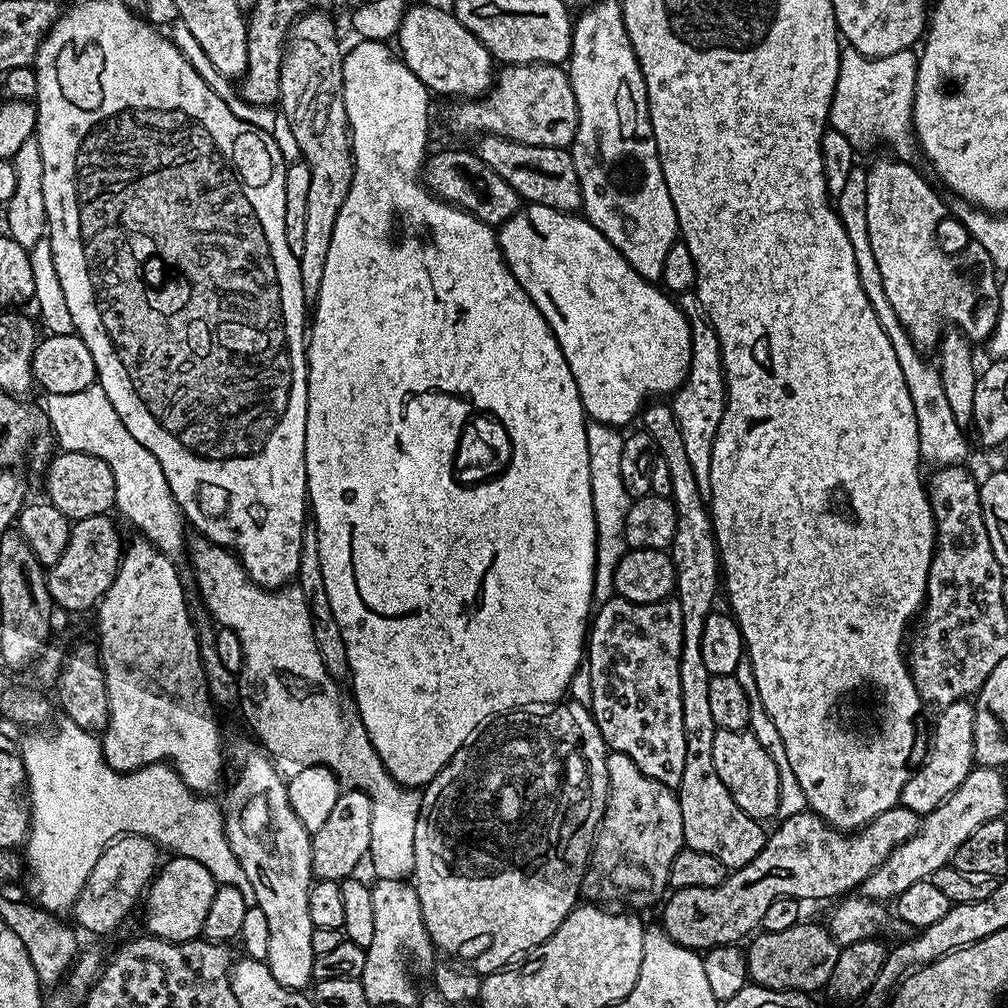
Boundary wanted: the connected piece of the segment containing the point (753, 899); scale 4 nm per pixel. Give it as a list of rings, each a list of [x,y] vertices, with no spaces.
[[[903,806],[882,810],[882,814],[859,829],[858,834],[833,828],[811,810],[785,816],[779,822],[781,824],[770,832],[754,862],[729,871],[718,886],[677,888],[671,893],[672,897],[669,895],[663,901],[662,927],[674,942],[693,950],[736,944],[743,936],[751,937],[760,928],[762,914],[766,914],[770,902],[782,898],[801,902],[831,901],[855,893],[866,878],[890,858],[894,849],[919,832],[921,817]]]

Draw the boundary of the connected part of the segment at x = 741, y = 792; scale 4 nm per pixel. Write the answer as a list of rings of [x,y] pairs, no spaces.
[[[716,729],[714,734],[714,770],[718,770],[718,778],[730,790],[730,798],[738,802],[741,808],[751,820],[767,822],[771,816],[778,813],[778,766],[770,754],[758,742],[758,738],[750,730],[739,732],[738,730]]]

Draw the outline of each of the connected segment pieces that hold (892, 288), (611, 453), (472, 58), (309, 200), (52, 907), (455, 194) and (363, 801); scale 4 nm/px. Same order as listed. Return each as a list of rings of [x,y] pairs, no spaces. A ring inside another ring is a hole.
[[[887,158],[888,160],[876,160],[872,164],[872,168],[867,169],[868,177],[866,178],[866,226],[870,230],[870,250],[874,250],[874,259],[878,261],[878,270],[882,274],[882,287],[886,289],[886,298],[890,298],[890,306],[894,306],[894,314],[898,314],[898,322],[902,322],[902,326],[906,330],[906,334],[910,334],[910,338],[921,350],[935,349],[940,343],[941,336],[946,331],[946,326],[959,330],[973,342],[987,341],[991,336],[994,326],[998,322],[998,276],[995,271],[988,272],[967,272],[958,261],[952,256],[947,256],[942,249],[936,245],[936,227],[940,224],[944,212],[946,216],[946,204],[940,201],[940,196],[912,169],[911,163],[895,158]]]
[[[589,423],[586,430],[586,450],[590,454],[590,498],[594,502],[594,526],[596,527],[596,569],[594,570],[593,601],[605,604],[616,595],[614,570],[628,553],[626,542],[626,514],[633,499],[622,486],[622,442],[624,436],[609,424]]]
[[[415,4],[409,7],[408,12],[402,18],[402,26],[398,33],[400,40],[399,55],[404,64],[411,70],[418,79],[428,87],[429,93],[441,92],[444,96],[464,96],[460,98],[479,98],[494,83],[494,57],[488,53],[486,46],[466,26],[458,22],[458,18],[452,15],[451,11],[435,8],[432,4]]]
[[[313,10],[299,16],[288,32],[284,61],[280,71],[280,99],[278,108],[284,111],[288,132],[301,152],[302,163],[310,170],[310,190],[306,193],[306,234],[302,238],[300,273],[305,301],[315,301],[322,286],[322,270],[326,270],[326,254],[330,238],[334,234],[334,222],[338,222],[338,210],[346,202],[346,194],[352,185],[352,137],[348,131],[348,115],[344,105],[344,52],[336,41],[336,24],[324,10]]]
[[[66,718],[61,719],[61,724],[53,732],[48,731],[33,731],[18,744],[31,807],[31,820],[27,839],[22,844],[22,857],[27,868],[27,895],[38,907],[53,914],[67,913],[72,909],[82,886],[86,886],[86,878],[90,878],[88,864],[98,862],[102,850],[106,850],[108,844],[126,835],[147,838],[161,849],[173,848],[171,851],[177,856],[202,862],[202,866],[206,866],[206,870],[210,870],[216,879],[217,885],[234,886],[234,890],[242,894],[242,902],[246,902],[248,908],[256,907],[254,890],[242,866],[238,866],[238,860],[234,858],[224,833],[221,805],[216,805],[211,795],[193,792],[170,764],[151,764],[139,768],[137,772],[115,772],[104,760],[101,741],[93,733],[82,730],[82,726]]]
[[[444,148],[441,152],[435,152],[424,161],[422,180],[428,191],[439,200],[454,204],[482,223],[493,226],[505,224],[522,207],[520,195],[516,193],[514,186],[510,186],[510,182],[506,182],[506,178],[499,176],[495,170],[490,170],[490,166],[486,166],[486,162],[482,162],[475,151]]]
[[[358,788],[341,791],[338,802],[330,809],[326,822],[318,826],[312,837],[312,875],[316,880],[347,880],[360,864],[360,859],[369,855],[370,818],[372,807],[370,798]]]

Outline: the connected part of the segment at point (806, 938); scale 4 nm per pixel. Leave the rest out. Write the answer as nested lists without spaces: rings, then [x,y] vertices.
[[[801,922],[790,926],[790,930],[778,930],[777,932],[761,931],[751,937],[747,945],[746,955],[748,958],[748,974],[753,984],[761,984],[764,988],[779,988],[781,992],[802,992],[813,994],[827,985],[830,974],[834,970],[834,962],[838,962],[838,954],[841,945],[830,935],[823,923],[807,924]]]

